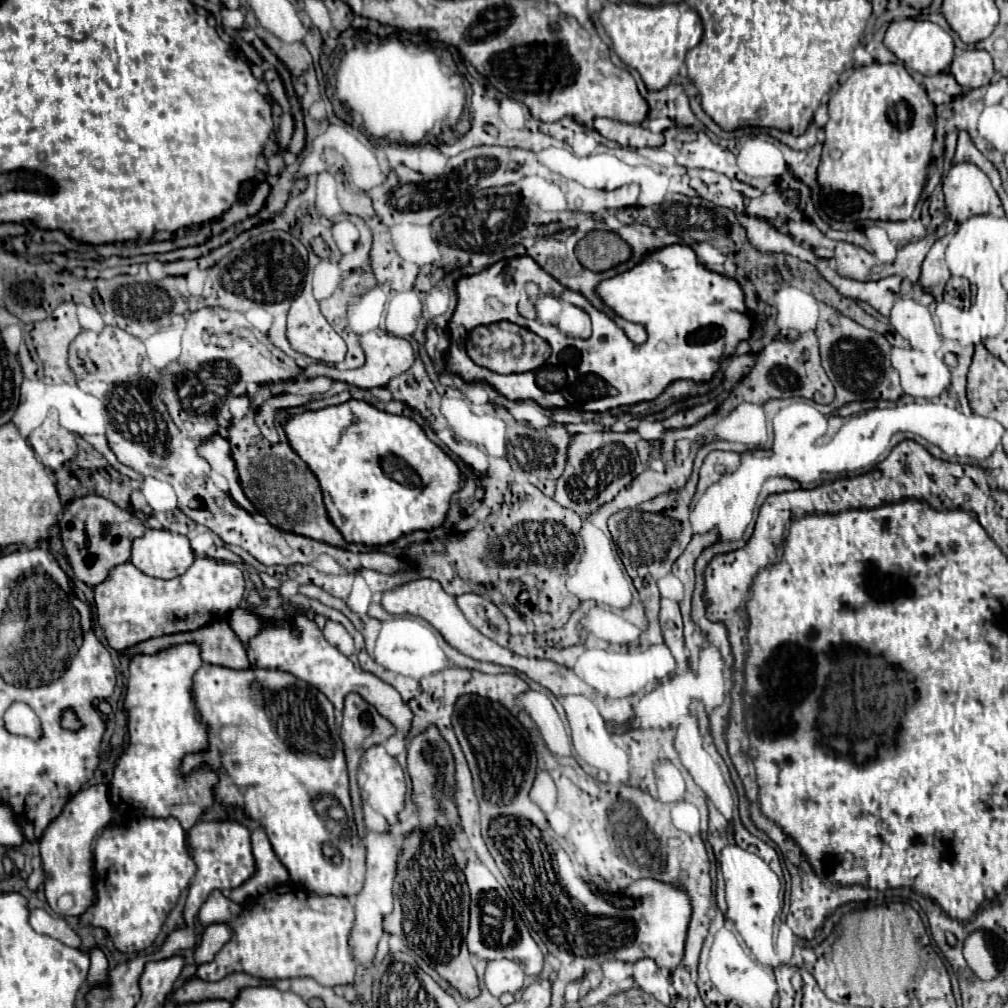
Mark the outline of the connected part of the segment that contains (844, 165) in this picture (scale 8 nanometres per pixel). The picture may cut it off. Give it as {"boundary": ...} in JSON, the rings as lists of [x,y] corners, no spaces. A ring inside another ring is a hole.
{"boundary":[[[873,62],[869,66],[861,66],[861,68],[853,70],[853,74],[829,98],[829,122],[825,124],[823,130],[825,130],[825,142],[823,142],[823,154],[821,154],[821,164],[819,164],[819,172],[817,172],[817,182],[819,182],[819,202],[821,202],[821,208],[825,210],[825,214],[831,220],[845,222],[845,224],[853,224],[859,220],[907,220],[911,216],[911,212],[921,196],[921,190],[925,186],[925,180],[927,180],[927,166],[931,162],[931,144],[933,144],[933,132],[935,132],[935,106],[929,102],[925,88],[909,76],[905,66]],[[833,148],[841,150],[839,160],[833,160],[829,156],[829,150],[833,150]]]}

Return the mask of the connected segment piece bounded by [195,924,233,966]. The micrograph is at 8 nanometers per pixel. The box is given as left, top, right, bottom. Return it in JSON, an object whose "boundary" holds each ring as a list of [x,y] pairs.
{"boundary":[[[211,924],[209,928],[205,928],[201,944],[195,950],[195,964],[205,964],[211,962],[215,958],[215,954],[219,952],[219,948],[231,938],[231,928],[227,924]]]}

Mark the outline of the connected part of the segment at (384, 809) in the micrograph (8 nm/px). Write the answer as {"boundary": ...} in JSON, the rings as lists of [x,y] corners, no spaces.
{"boundary":[[[371,746],[363,756],[363,770],[367,780],[363,792],[367,794],[367,804],[385,816],[387,824],[395,824],[397,814],[405,806],[405,778],[399,762],[391,758],[383,746]]]}

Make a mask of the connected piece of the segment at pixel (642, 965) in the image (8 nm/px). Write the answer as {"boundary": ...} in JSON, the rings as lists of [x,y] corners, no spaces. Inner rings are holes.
{"boundary":[[[643,958],[639,962],[633,964],[635,972],[633,972],[633,980],[637,982],[637,986],[649,994],[653,994],[661,1004],[669,1004],[671,996],[669,996],[669,970],[659,968],[655,960],[651,958]]]}

